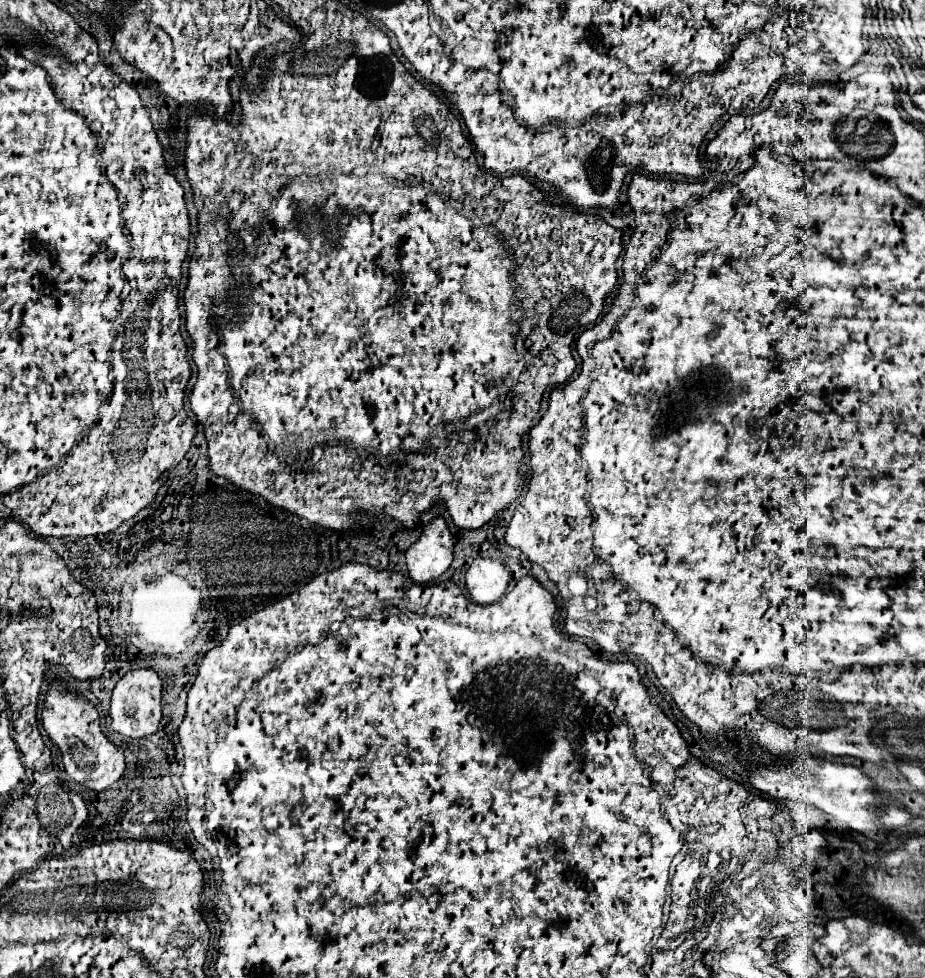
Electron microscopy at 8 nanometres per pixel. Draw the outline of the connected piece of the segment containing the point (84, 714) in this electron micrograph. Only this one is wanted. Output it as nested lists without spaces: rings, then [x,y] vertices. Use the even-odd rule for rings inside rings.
[[[55,684],[55,688],[45,696],[43,728],[47,730],[49,738],[59,746],[63,754],[63,770],[75,782],[95,792],[101,792],[113,786],[123,776],[125,758],[117,750],[117,746],[109,742],[109,738],[101,732],[97,708],[85,698],[71,694],[63,690],[59,684]]]

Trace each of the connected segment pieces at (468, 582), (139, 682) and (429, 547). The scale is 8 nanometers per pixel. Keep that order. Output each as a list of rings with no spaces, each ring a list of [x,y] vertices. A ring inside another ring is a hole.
[[[475,558],[465,572],[465,588],[479,604],[497,602],[509,584],[509,570],[497,558]]]
[[[131,670],[113,688],[111,706],[111,730],[127,738],[145,738],[157,732],[161,722],[161,678],[153,670]]]
[[[437,516],[423,528],[421,537],[405,552],[409,576],[419,582],[437,580],[453,560],[453,538],[447,522]]]

